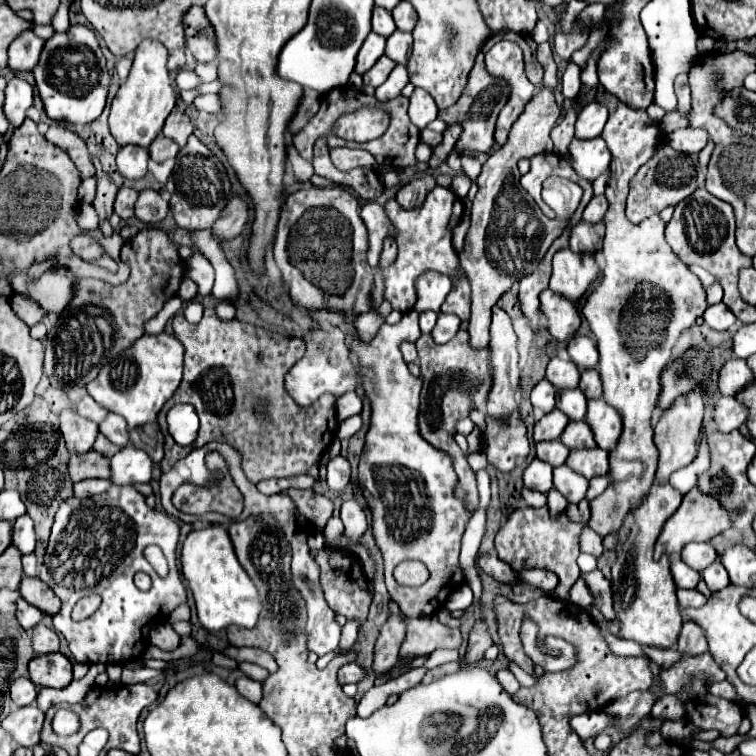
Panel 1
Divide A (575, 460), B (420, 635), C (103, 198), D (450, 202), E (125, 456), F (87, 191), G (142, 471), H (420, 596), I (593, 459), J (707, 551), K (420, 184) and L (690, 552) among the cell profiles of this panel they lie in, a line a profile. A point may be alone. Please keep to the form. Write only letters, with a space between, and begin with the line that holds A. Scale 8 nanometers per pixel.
A I
B
C
D
E G
F
H
J L
K

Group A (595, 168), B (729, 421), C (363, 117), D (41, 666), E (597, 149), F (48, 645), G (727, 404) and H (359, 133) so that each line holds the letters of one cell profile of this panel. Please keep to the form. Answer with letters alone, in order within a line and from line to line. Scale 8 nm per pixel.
A E
B G
C H
D
F

